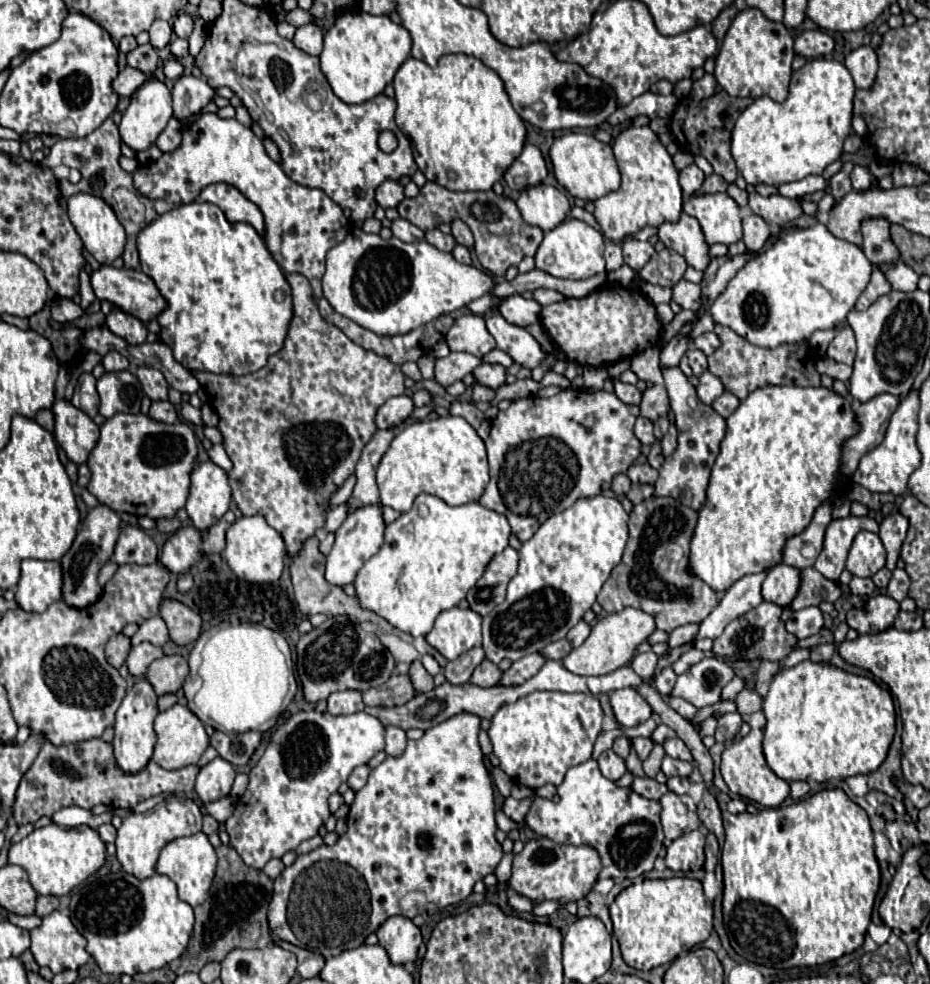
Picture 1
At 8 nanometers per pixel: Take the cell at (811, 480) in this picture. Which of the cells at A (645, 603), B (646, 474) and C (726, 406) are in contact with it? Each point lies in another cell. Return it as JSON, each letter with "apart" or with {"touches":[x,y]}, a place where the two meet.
{"A":{"touches":[688,557]},"B":"apart","C":{"touches":[734,411]}}

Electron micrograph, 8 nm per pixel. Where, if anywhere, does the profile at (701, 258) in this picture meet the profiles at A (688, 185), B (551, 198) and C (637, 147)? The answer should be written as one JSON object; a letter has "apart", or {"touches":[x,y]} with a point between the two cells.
{"A":"apart","B":"apart","C":{"touches":[671,221]}}

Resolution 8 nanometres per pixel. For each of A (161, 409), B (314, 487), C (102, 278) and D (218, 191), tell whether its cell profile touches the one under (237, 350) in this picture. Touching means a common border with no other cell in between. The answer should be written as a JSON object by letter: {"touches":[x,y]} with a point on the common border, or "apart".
{"A":"apart","B":{"touches":[271,354]},"C":{"touches":[156,288]},"D":{"touches":[229,220]}}

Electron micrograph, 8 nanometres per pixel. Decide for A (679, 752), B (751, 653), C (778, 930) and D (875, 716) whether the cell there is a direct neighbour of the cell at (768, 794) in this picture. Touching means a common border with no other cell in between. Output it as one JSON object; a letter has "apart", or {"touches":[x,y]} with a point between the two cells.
{"A":"apart","B":"apart","C":{"touches":[773,807]},"D":{"touches":[766,761]}}

